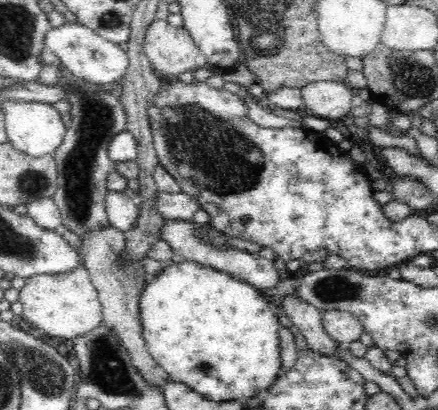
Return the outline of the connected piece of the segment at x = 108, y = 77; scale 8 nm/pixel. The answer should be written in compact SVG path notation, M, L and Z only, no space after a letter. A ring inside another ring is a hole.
M71 18L64 24L53 25L49 29L45 35L45 47L55 53L75 76L97 85L121 80L130 65L125 46L99 36L95 30L78 24Z

